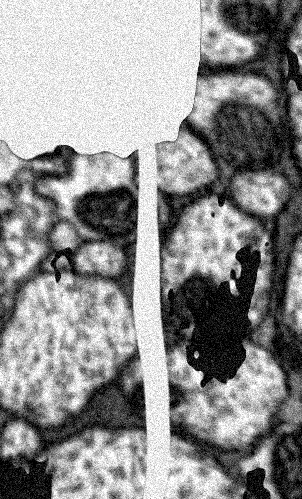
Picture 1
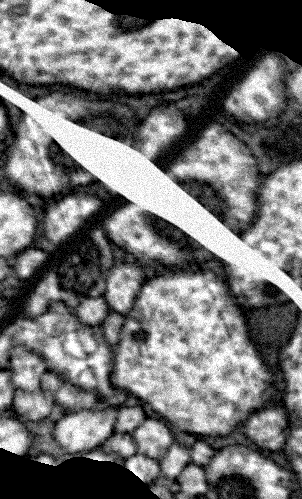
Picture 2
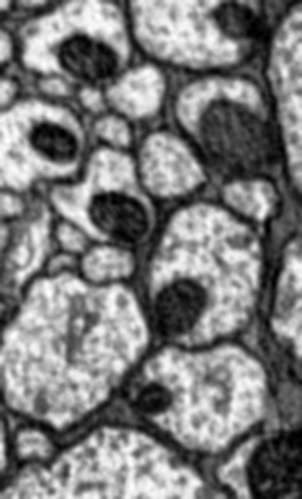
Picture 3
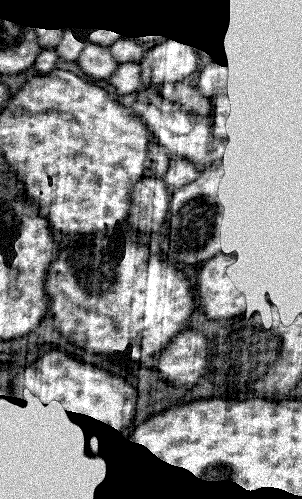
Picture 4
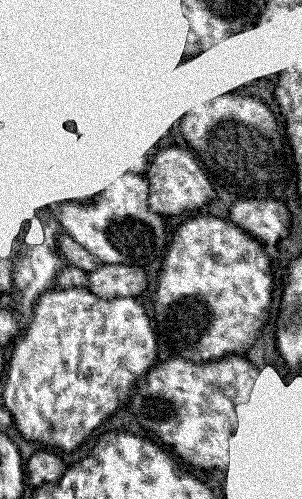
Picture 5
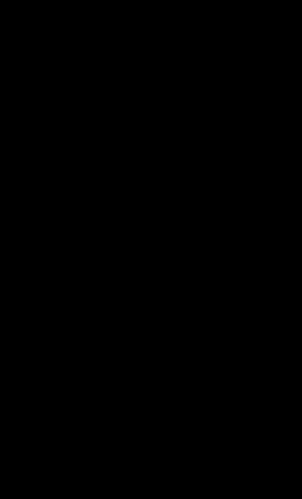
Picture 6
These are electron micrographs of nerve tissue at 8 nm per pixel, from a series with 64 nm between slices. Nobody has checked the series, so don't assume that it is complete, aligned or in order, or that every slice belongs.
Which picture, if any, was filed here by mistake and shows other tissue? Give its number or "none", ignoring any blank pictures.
none

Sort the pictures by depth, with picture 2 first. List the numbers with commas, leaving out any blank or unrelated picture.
2, 1, 4, 3, 5

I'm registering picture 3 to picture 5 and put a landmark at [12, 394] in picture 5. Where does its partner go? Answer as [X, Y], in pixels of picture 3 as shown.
[0, 372]

